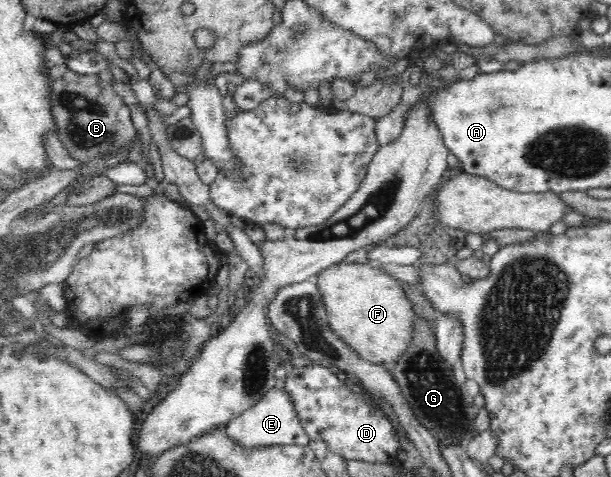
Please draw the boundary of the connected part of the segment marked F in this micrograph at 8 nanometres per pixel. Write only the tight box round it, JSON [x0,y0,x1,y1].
[313,261,416,370]

